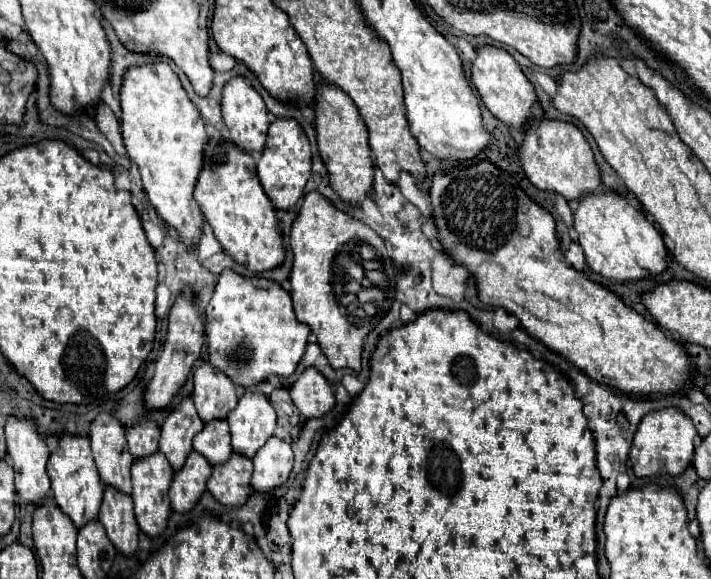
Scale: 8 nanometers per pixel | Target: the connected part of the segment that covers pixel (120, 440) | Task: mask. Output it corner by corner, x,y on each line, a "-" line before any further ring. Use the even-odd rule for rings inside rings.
103,412
91,422
89,440
101,480
129,494
133,458
127,450
125,426
115,416

